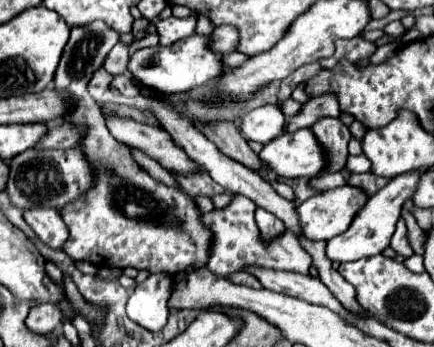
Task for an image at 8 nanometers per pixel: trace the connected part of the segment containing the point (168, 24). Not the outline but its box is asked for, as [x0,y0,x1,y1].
[156,17,196,45]

